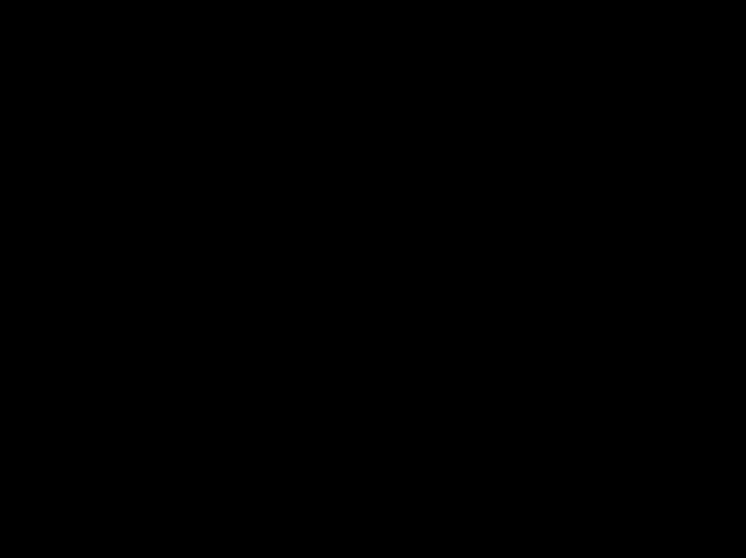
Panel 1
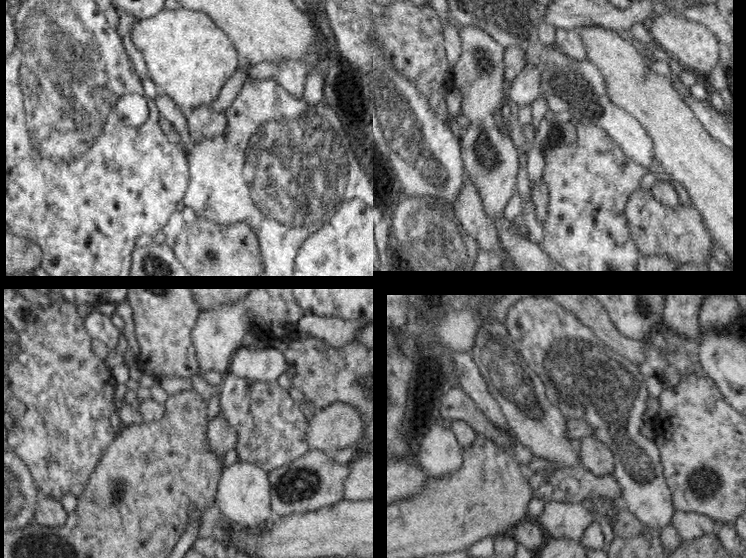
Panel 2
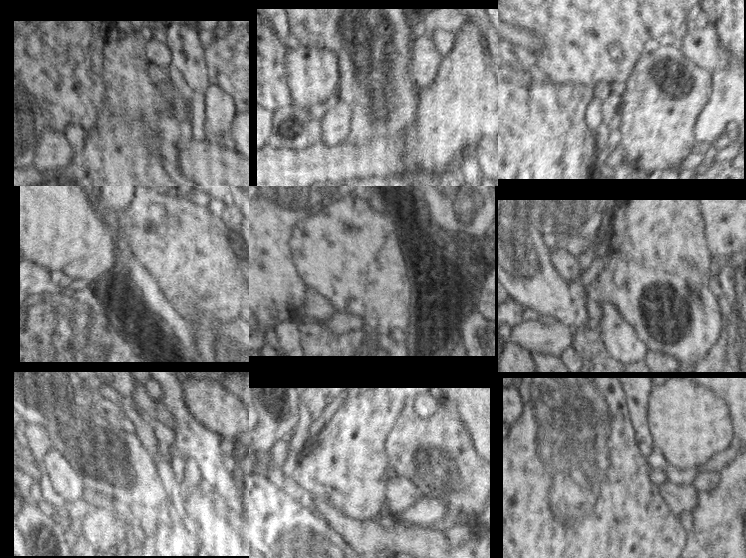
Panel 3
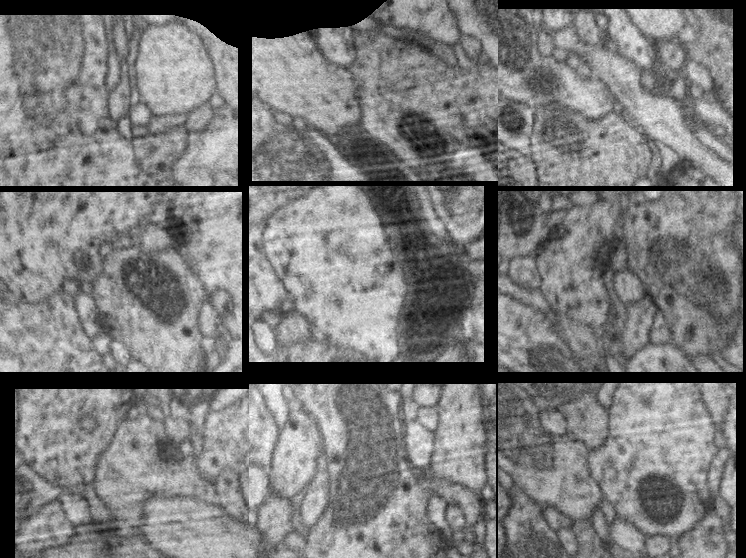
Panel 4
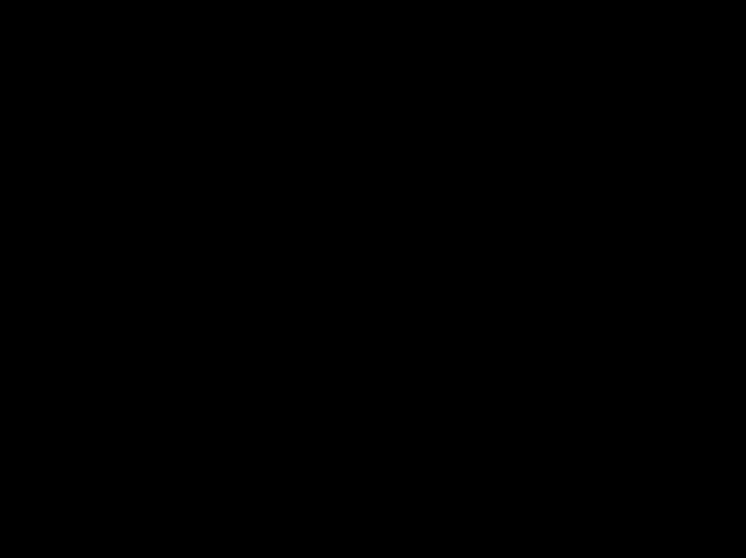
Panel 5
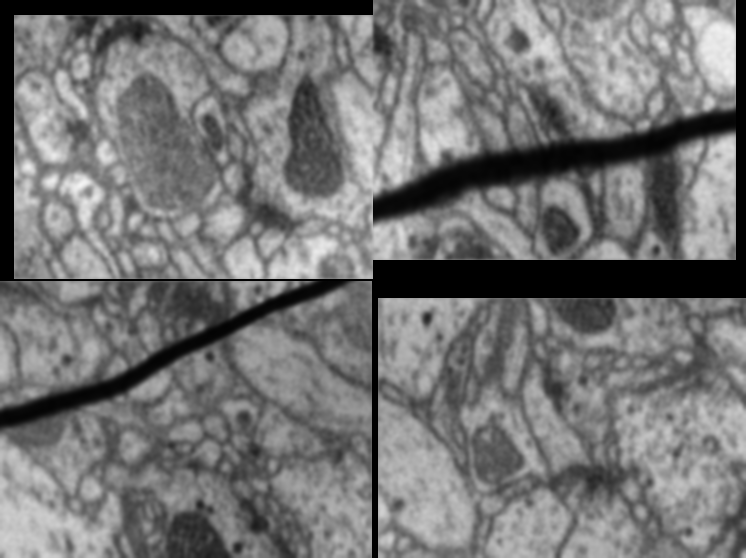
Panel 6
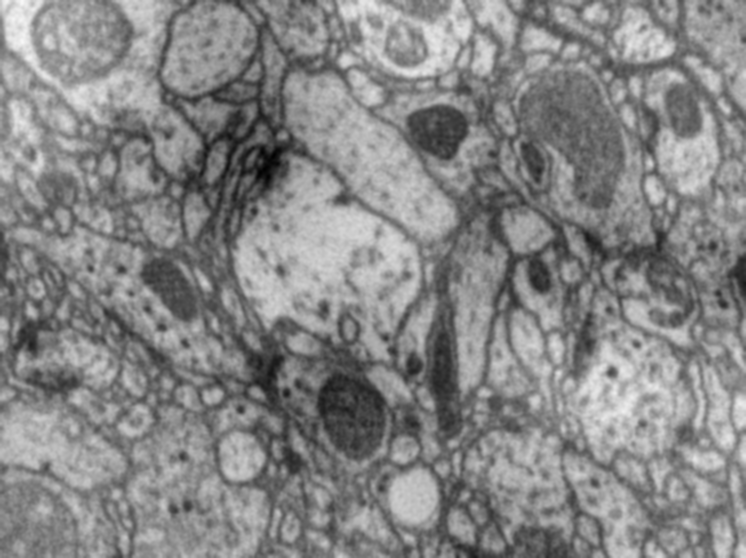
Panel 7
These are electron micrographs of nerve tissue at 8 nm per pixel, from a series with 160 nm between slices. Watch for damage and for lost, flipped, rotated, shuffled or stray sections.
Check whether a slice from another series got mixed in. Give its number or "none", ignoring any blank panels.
none

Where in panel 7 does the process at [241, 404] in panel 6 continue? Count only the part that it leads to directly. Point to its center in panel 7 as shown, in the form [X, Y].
[139, 420]

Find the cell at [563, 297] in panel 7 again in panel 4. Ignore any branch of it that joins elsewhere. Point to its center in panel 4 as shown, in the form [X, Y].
[522, 231]

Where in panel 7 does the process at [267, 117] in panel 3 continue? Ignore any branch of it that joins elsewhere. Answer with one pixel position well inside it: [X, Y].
[241, 456]

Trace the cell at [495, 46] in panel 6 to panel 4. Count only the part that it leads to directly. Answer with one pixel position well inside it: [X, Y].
[553, 469]

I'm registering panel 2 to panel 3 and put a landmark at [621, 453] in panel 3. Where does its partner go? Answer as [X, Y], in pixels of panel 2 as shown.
[116, 87]

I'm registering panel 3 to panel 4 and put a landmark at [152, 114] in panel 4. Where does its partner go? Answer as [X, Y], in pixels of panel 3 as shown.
[671, 466]

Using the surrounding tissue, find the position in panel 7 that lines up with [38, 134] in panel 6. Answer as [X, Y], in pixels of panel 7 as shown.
[694, 110]

